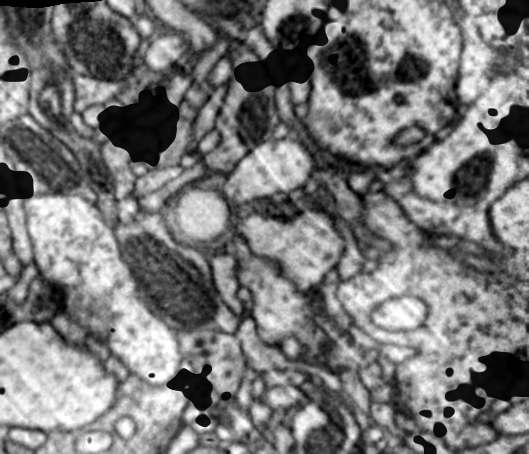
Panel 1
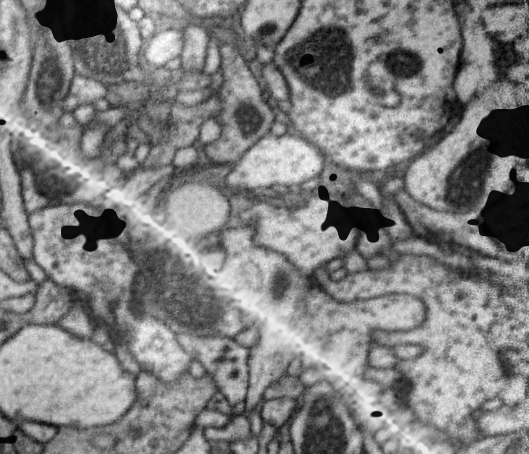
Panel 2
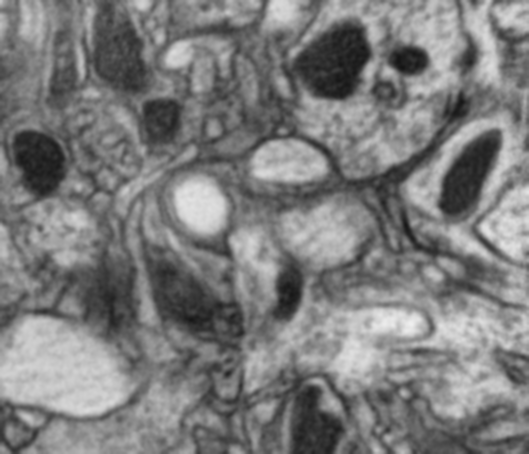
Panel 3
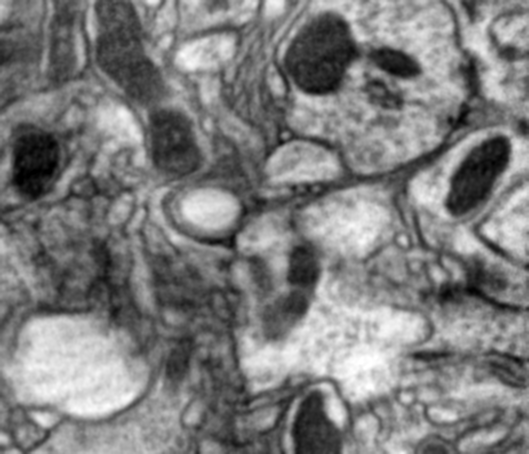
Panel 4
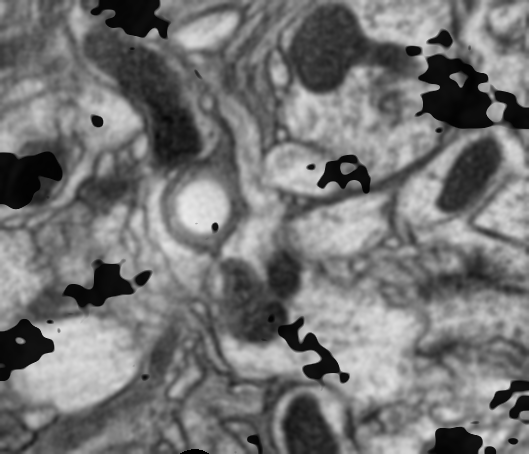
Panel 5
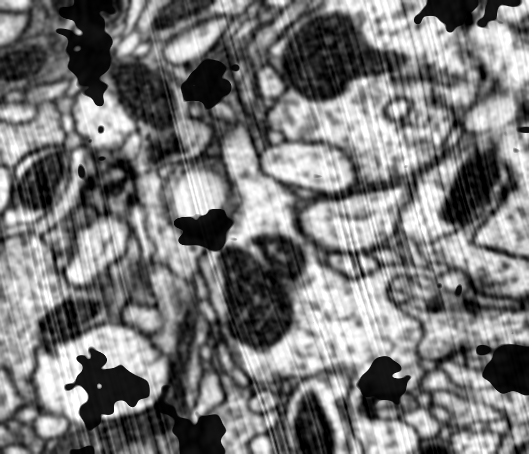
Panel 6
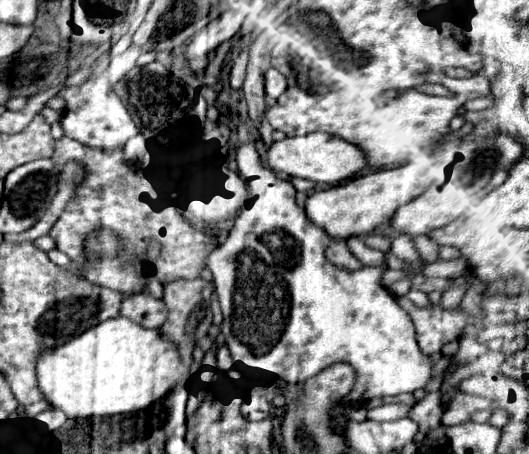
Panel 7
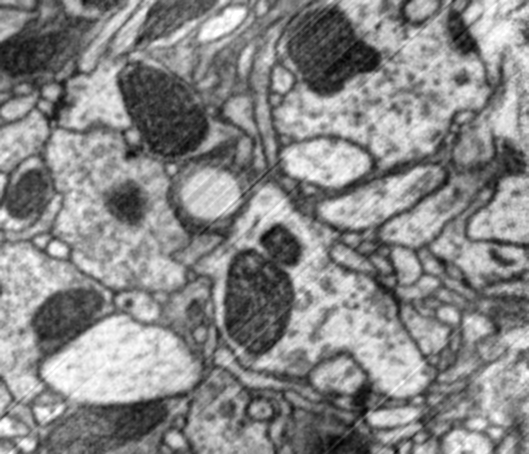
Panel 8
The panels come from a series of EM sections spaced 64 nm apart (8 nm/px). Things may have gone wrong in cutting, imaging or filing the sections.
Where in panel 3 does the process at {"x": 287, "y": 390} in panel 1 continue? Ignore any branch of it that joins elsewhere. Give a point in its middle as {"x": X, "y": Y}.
{"x": 265, "y": 411}

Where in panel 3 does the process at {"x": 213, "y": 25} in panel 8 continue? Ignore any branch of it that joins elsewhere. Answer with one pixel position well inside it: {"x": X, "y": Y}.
{"x": 181, "y": 54}

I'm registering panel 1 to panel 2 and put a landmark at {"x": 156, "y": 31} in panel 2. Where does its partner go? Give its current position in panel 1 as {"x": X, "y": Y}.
{"x": 160, "y": 32}

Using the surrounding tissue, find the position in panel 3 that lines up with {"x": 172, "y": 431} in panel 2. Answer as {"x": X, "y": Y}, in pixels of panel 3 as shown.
{"x": 162, "y": 430}

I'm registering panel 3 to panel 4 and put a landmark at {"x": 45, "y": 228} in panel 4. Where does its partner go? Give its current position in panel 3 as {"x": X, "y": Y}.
{"x": 48, "y": 230}

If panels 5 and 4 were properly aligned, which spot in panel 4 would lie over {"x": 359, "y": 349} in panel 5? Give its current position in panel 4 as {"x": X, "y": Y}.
{"x": 365, "y": 344}

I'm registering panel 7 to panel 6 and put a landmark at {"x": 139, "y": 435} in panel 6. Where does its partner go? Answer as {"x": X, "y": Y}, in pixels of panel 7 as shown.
{"x": 133, "y": 432}

